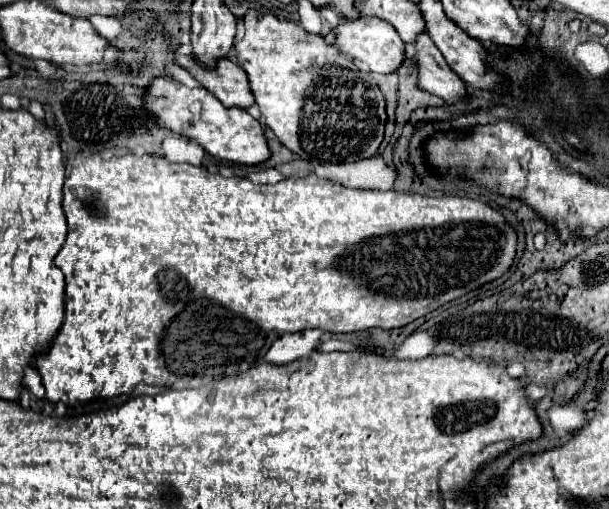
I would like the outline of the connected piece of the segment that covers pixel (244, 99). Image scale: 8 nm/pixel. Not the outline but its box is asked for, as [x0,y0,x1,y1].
[175,51,255,109]

